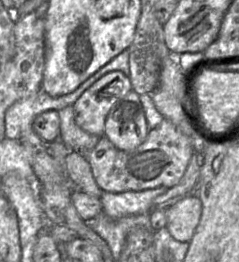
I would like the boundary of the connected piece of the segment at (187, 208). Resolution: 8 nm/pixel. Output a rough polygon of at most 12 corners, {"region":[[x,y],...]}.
{"region":[[191,195],[165,209],[166,228],[189,243],[202,214]]}

